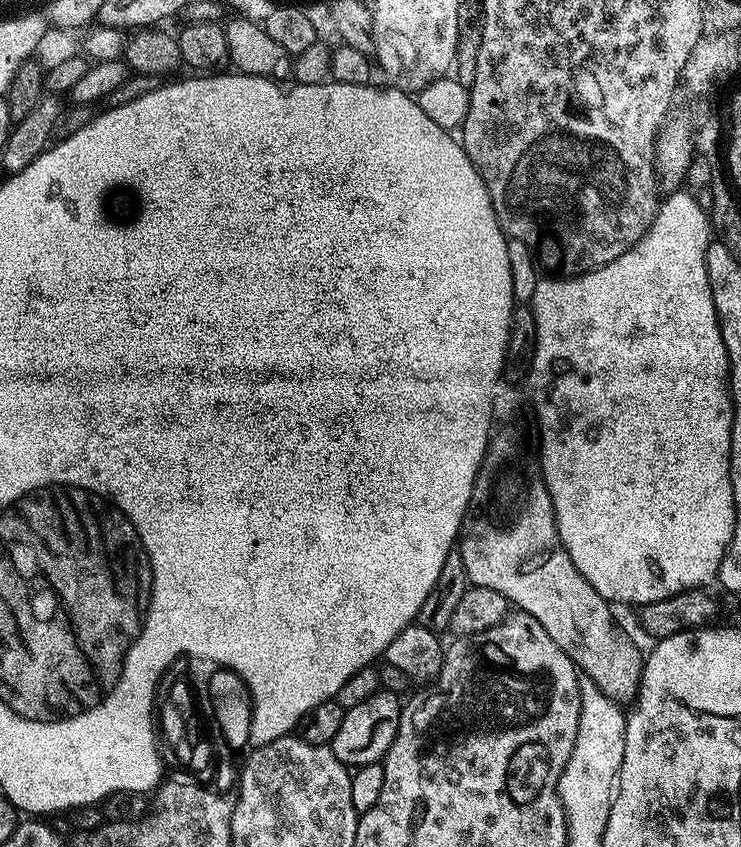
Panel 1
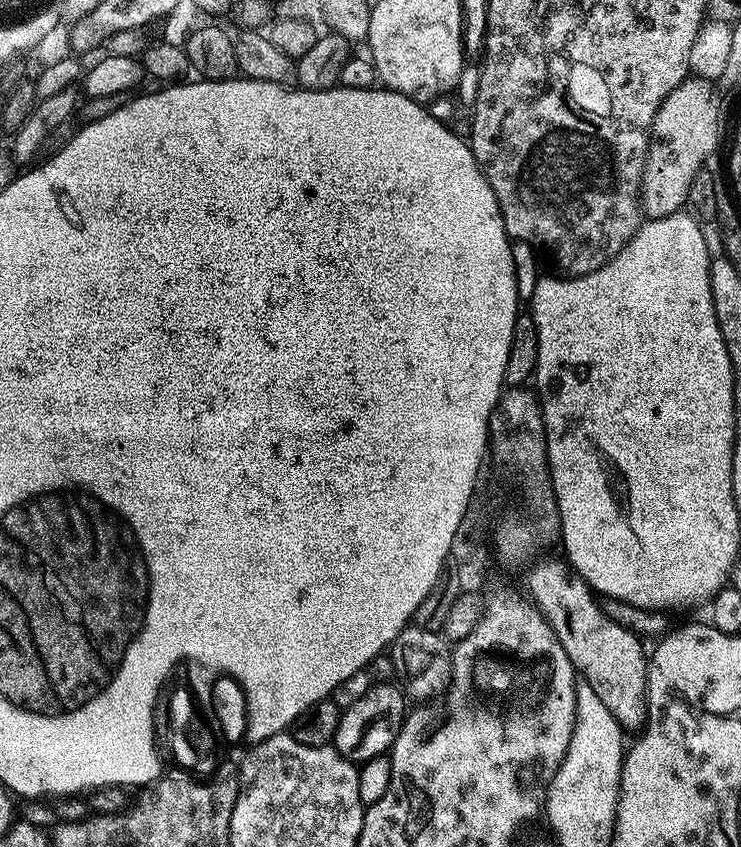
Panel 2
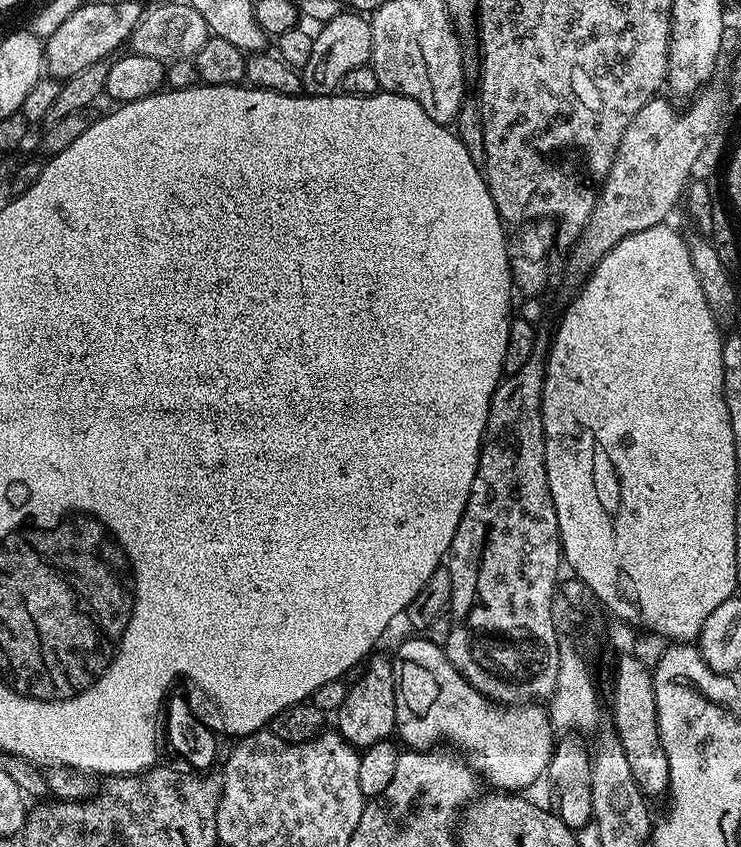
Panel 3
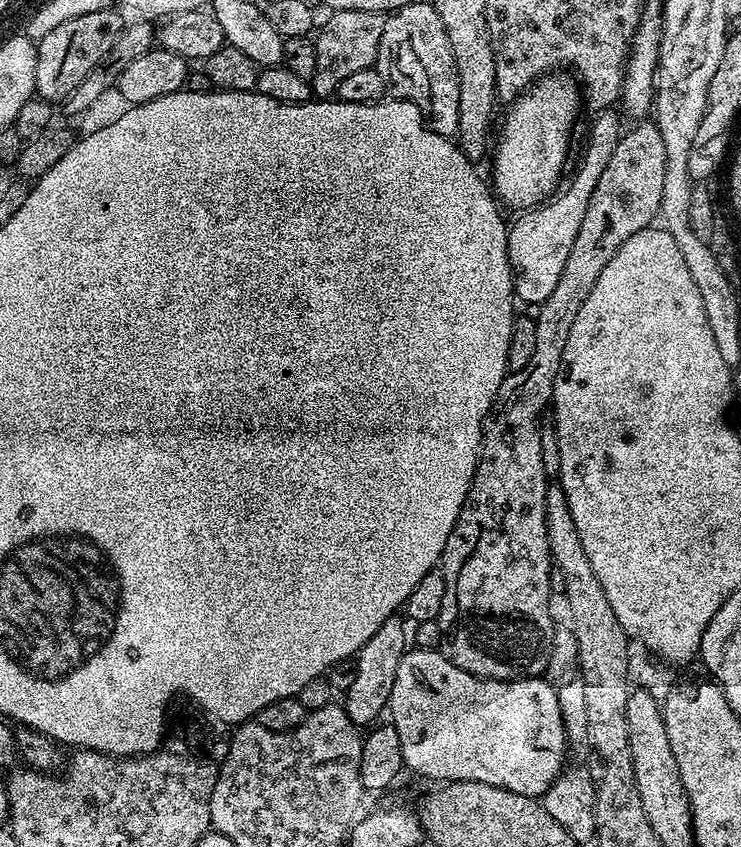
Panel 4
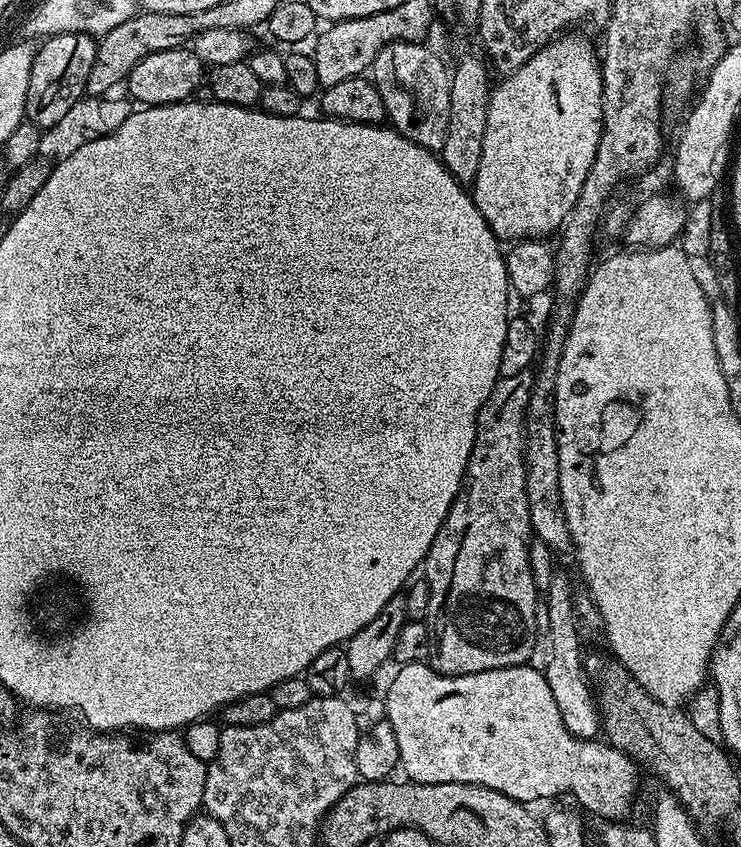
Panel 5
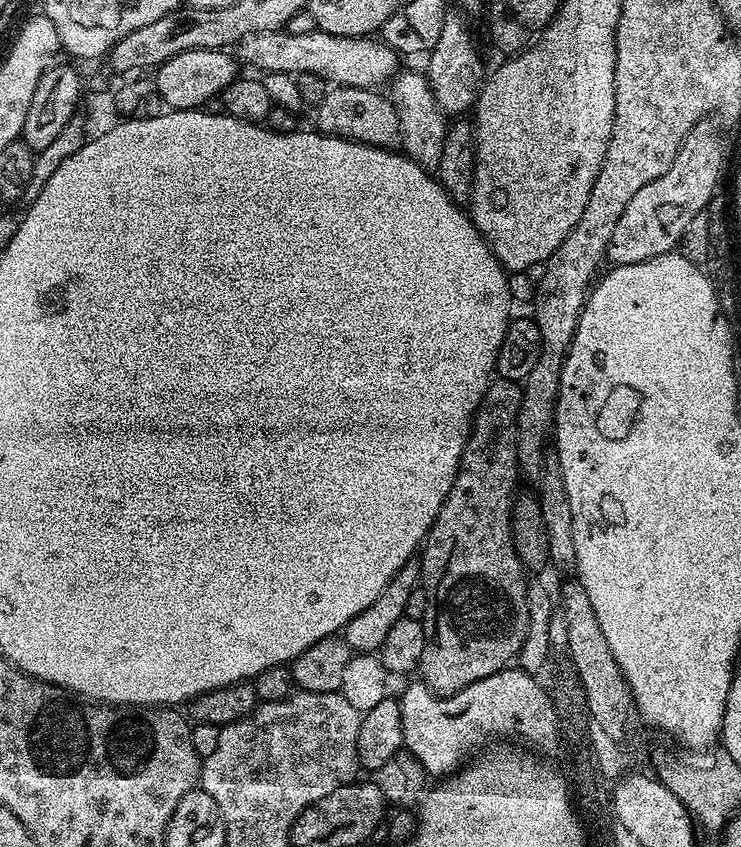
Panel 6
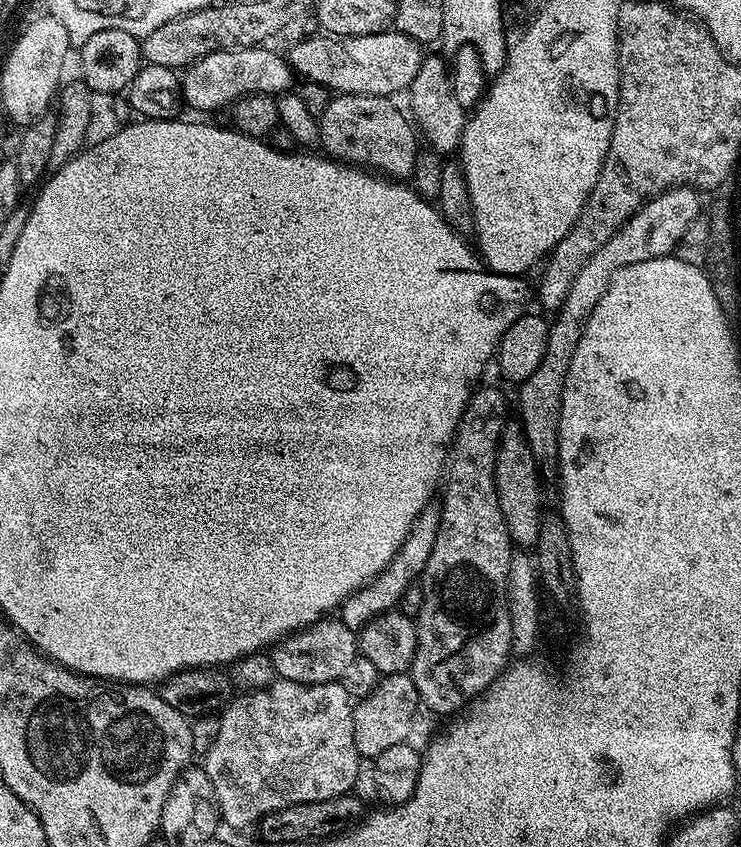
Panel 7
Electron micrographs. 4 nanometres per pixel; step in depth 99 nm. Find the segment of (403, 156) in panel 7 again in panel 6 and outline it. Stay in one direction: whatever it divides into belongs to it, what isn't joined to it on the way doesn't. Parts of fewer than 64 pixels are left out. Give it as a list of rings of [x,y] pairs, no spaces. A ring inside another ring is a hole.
[[[329,87],[320,104],[315,105],[315,127],[328,136],[341,136],[347,140],[357,140],[372,144],[375,148],[392,148],[399,145],[400,127],[396,105],[387,95],[379,96],[379,91],[371,88]]]

